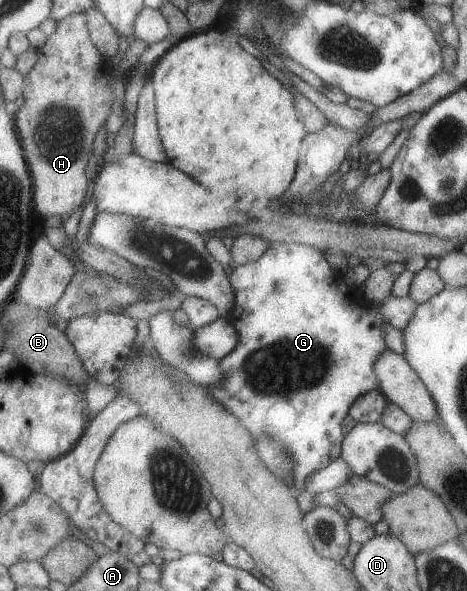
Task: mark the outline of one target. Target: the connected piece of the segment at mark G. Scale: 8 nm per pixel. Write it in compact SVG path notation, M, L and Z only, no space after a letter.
M272 242L268 247L268 251L264 253L264 257L257 262L250 262L246 265L239 265L233 270L231 281L235 292L237 293L237 304L234 313L230 317L230 321L234 323L234 327L238 330L240 339L238 347L235 347L232 353L229 353L224 359L220 359L222 368L222 381L218 385L208 385L208 391L212 395L212 399L216 403L220 403L222 407L226 407L230 413L234 413L238 419L250 430L250 433L258 439L258 437L274 437L274 441L278 441L286 453L290 455L292 463L294 463L293 483L298 491L306 490L306 479L317 471L333 464L343 451L343 441L345 440L344 429L342 423L348 417L349 409L354 405L354 401L362 395L370 391L380 390L380 381L378 381L376 369L376 361L388 352L390 349L386 343L386 335L384 335L384 323L387 323L380 307L370 303L361 295L357 289L353 288L346 282L345 274L338 273L332 269L332 265L328 263L326 255L319 247L299 244L296 242Z

